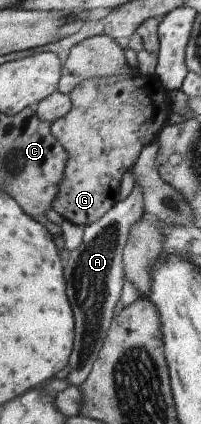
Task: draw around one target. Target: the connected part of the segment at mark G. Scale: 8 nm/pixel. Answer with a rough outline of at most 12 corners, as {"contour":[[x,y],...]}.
{"contour":[[156,75],[82,79],[51,123],[51,207],[75,225],[118,201],[170,116]]}

